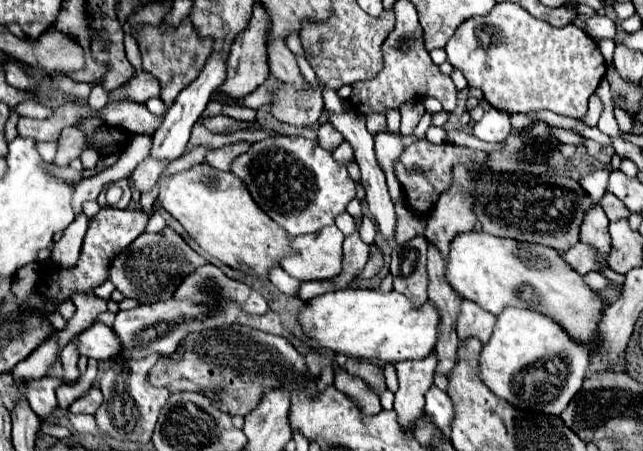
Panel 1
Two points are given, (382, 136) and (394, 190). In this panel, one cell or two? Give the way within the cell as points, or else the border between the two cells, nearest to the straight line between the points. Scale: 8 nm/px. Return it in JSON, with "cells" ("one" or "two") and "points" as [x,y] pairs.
{"cells":"one","points":[[393,184]]}

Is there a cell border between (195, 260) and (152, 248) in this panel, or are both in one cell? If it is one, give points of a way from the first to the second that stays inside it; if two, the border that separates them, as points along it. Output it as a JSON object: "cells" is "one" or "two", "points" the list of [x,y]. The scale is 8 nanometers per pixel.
{"cells":"one","points":[[174,255]]}

